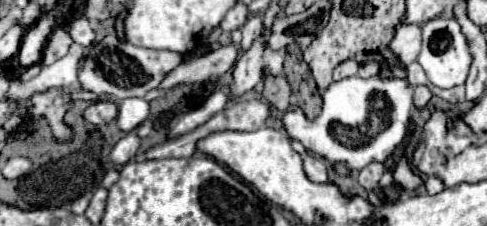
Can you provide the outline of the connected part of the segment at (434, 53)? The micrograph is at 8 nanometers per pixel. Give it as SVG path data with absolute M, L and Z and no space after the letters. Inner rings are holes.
M435 17L423 25L423 47L417 61L423 67L429 83L439 89L449 89L459 83L465 83L471 65L471 53L467 49L467 39L463 39L459 23L455 23L453 17L451 19Z

